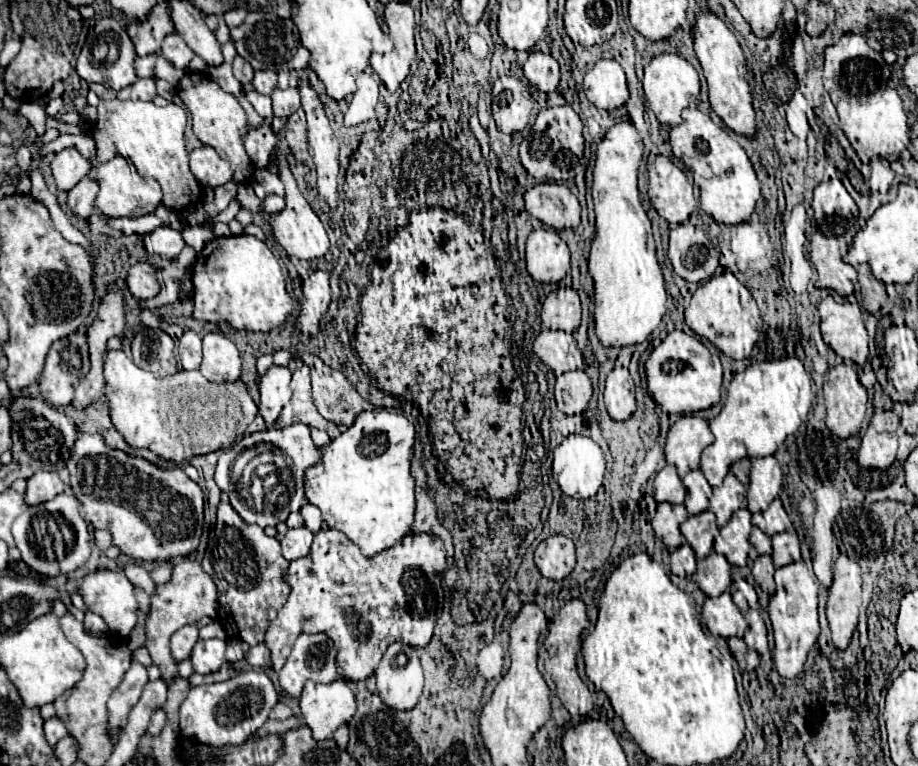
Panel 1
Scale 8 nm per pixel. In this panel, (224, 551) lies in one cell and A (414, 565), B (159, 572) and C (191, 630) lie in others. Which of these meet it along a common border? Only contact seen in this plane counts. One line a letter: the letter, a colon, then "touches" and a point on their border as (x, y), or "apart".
A: touches (283, 604)
B: apart
C: apart

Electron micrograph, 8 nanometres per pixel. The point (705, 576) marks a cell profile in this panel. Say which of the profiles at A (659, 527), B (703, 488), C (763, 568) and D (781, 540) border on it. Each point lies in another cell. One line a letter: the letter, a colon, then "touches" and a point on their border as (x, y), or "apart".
A: apart
B: apart
C: apart
D: apart

